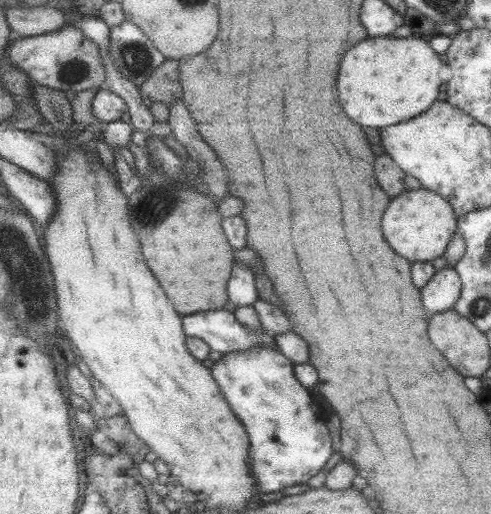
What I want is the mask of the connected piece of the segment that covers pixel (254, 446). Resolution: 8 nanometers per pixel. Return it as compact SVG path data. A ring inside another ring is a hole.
M257 345L244 351L225 353L214 362L210 371L233 414L243 423L249 435L248 466L259 492L275 492L287 486L304 484L321 471L327 460L333 456L327 420L321 416L312 391L295 377L294 362L279 352L279 349Z

